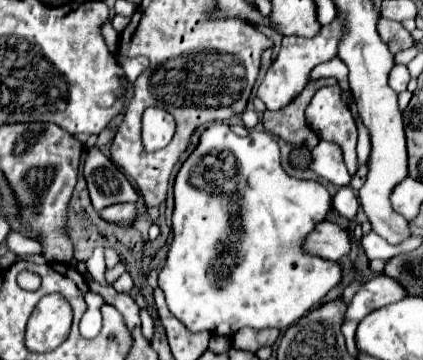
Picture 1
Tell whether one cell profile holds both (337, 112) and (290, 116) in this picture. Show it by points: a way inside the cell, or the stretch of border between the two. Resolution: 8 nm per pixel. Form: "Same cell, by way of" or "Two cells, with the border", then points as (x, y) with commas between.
Two cells, with the border (320, 140), (319, 136), (316, 136), (314, 128), (308, 124), (306, 110), (312, 103), (314, 96), (326, 87)

